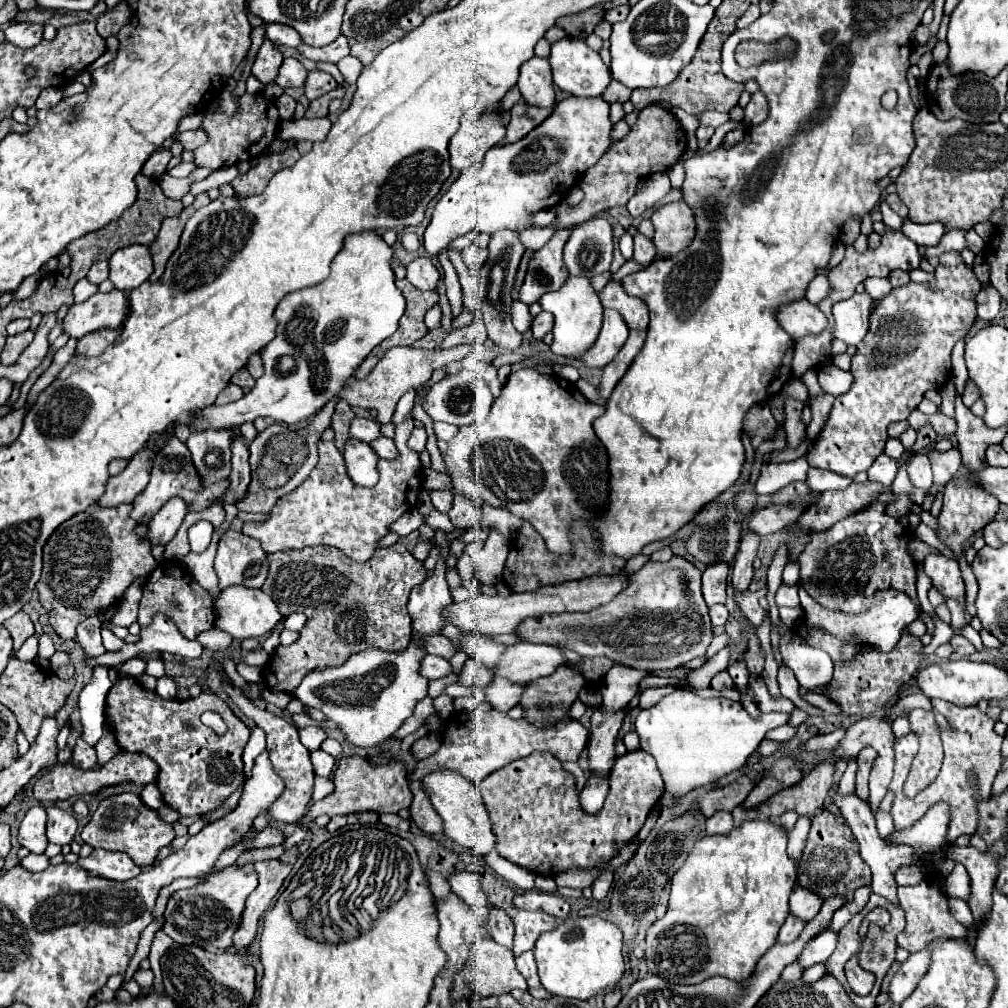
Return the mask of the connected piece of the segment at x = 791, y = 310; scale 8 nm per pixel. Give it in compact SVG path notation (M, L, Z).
M798 300L798 304L786 304L782 312L778 312L778 322L794 340L804 336L818 336L826 330L828 318L820 312L818 306L810 304L808 300Z

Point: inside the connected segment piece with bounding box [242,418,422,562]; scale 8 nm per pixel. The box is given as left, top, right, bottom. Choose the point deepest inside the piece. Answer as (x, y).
(327, 509)

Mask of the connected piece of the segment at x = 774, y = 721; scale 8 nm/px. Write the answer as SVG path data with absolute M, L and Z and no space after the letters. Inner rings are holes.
M676 688L656 706L641 710L635 719L634 729L641 749L656 758L666 790L682 796L742 768L748 756L764 740L764 734L786 722L788 714L770 712L760 718L752 718L740 702L722 696L700 698L686 688Z

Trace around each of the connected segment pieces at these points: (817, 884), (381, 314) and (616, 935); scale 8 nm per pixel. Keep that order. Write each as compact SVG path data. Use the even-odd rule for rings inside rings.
M820 810L812 818L812 828L806 840L806 848L798 864L798 886L818 894L822 900L828 900L832 896L842 896L846 900L844 904L850 904L854 898L850 894L858 890L858 886L870 884L870 880L872 880L870 868L860 858L856 844L852 842L852 832L850 828L846 828L846 820L832 816L828 810ZM854 880L856 888L852 888Z
M376 232L346 236L342 250L332 260L330 278L314 288L292 292L278 304L274 312L278 318L276 338L260 352L264 376L240 400L226 406L212 404L192 414L186 420L188 428L232 428L258 416L298 424L316 416L322 406L338 396L372 348L398 328L406 300L394 284L390 260L392 248Z
M600 916L588 918L566 918L558 928L544 932L534 946L538 974L542 986L550 994L564 998L588 1000L602 992L616 988L624 974L624 956L622 956L622 932L610 920Z

